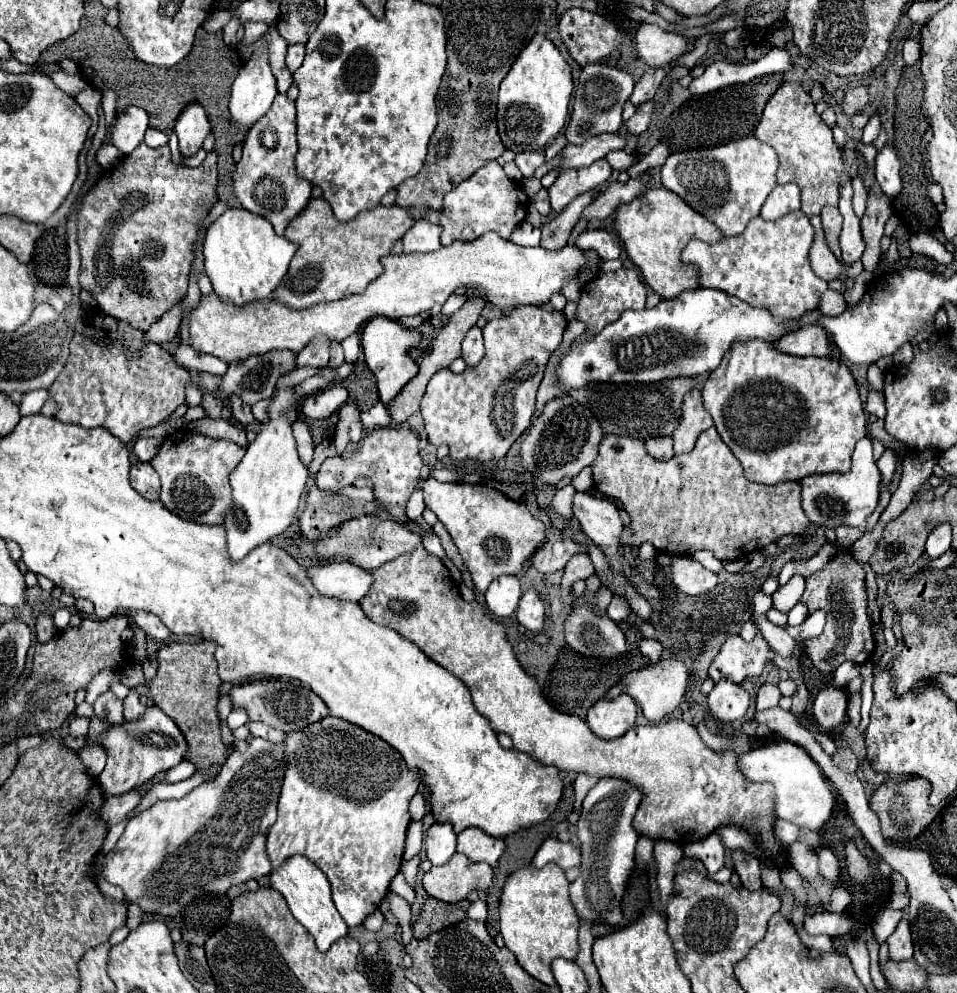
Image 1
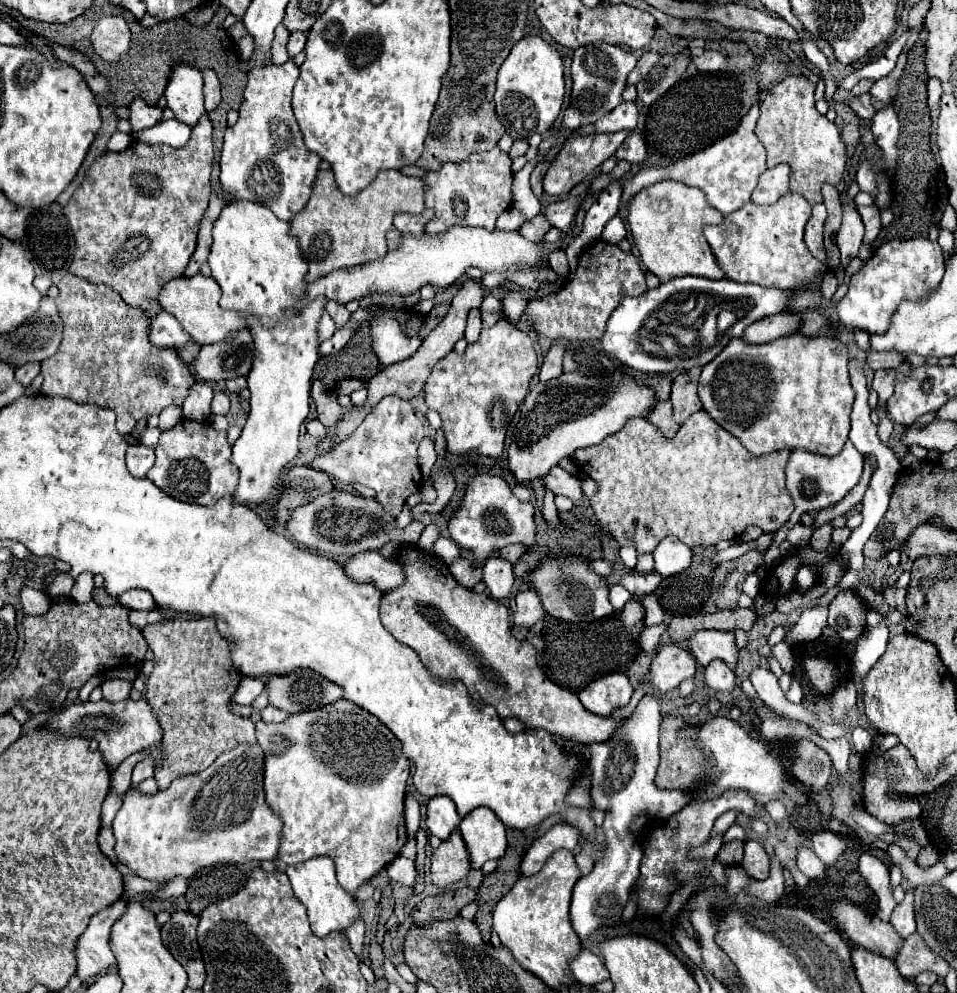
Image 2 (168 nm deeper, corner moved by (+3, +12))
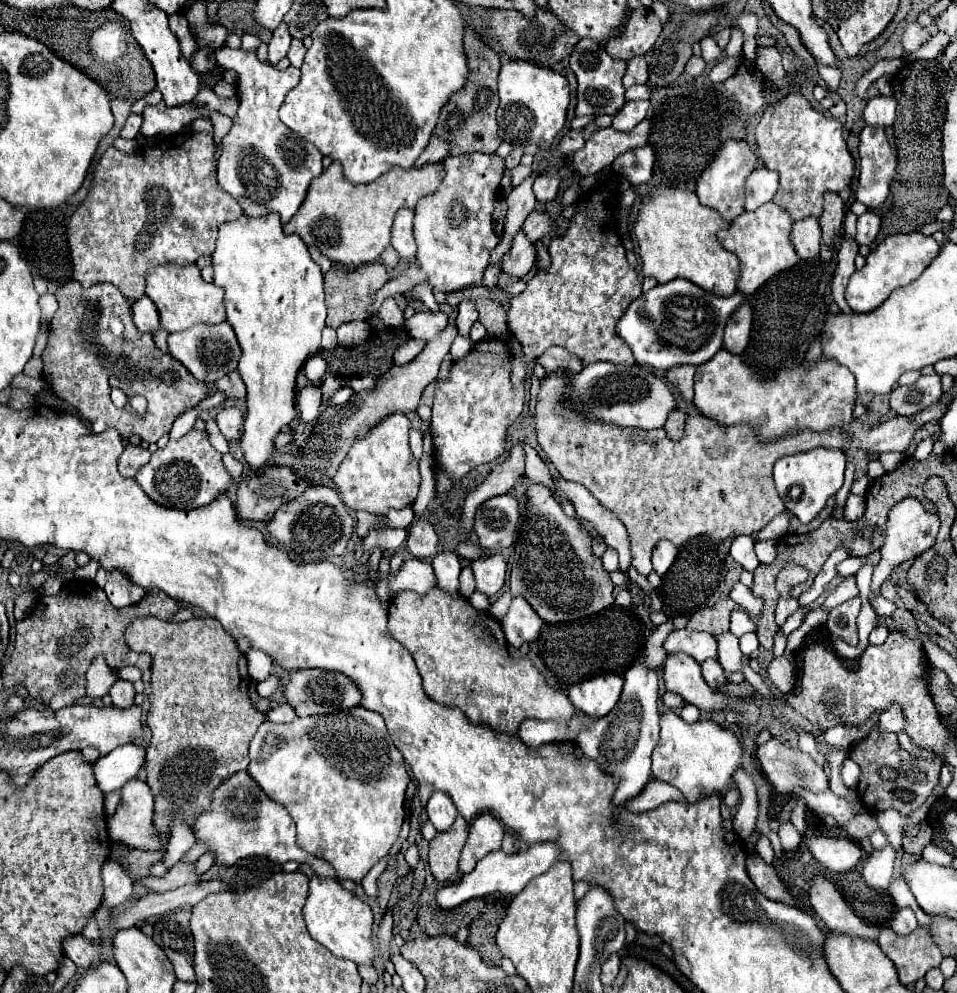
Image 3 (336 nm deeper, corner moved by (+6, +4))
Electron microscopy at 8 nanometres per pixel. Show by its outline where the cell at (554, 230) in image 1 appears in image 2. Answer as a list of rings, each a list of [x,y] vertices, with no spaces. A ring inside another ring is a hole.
[[[536,215],[534,219],[526,221],[522,227],[520,227],[520,235],[524,235],[526,239],[532,239],[532,241],[542,241],[544,235],[548,233],[550,229],[550,223],[544,219],[544,215]]]

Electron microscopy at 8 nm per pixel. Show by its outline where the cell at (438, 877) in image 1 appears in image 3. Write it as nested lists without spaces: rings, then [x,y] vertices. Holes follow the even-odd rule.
[[[459,815],[453,827],[437,833],[429,849],[429,867],[437,883],[449,883],[457,873],[457,861],[469,833],[469,823]]]

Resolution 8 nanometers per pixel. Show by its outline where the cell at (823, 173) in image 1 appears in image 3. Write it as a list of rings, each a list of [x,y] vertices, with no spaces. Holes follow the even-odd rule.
[[[791,87],[785,97],[769,105],[755,129],[757,153],[767,169],[775,169],[781,179],[781,187],[773,203],[785,207],[795,221],[805,217],[819,217],[823,211],[823,193],[843,191],[855,173],[855,161],[847,151],[841,123],[825,113],[813,109],[813,105]]]

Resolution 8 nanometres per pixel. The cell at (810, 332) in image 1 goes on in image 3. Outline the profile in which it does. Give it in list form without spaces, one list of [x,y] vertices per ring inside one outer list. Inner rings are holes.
[[[745,303],[745,307],[741,307],[741,311],[737,311],[737,315],[733,315],[733,319],[729,319],[725,327],[725,349],[731,351],[733,355],[741,355],[749,347],[751,331],[753,331],[753,313]]]

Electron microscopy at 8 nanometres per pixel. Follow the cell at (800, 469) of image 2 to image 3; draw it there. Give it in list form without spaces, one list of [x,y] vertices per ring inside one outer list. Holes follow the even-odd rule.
[[[821,447],[807,451],[807,453],[795,453],[795,455],[781,457],[775,463],[775,471],[773,471],[775,487],[777,487],[777,493],[783,499],[785,507],[789,507],[789,509],[795,507],[795,515],[803,517],[805,521],[809,521],[805,507],[811,507],[811,519],[817,517],[817,513],[825,507],[827,499],[833,497],[841,489],[843,473],[845,473],[845,453],[841,453],[841,449],[821,449]],[[795,487],[801,489],[799,497],[791,495],[791,491]]]

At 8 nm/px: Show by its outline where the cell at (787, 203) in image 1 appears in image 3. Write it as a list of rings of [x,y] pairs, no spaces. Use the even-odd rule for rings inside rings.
[[[765,167],[755,169],[745,185],[745,211],[755,211],[761,205],[773,201],[777,189],[779,189],[777,171],[769,171]]]

